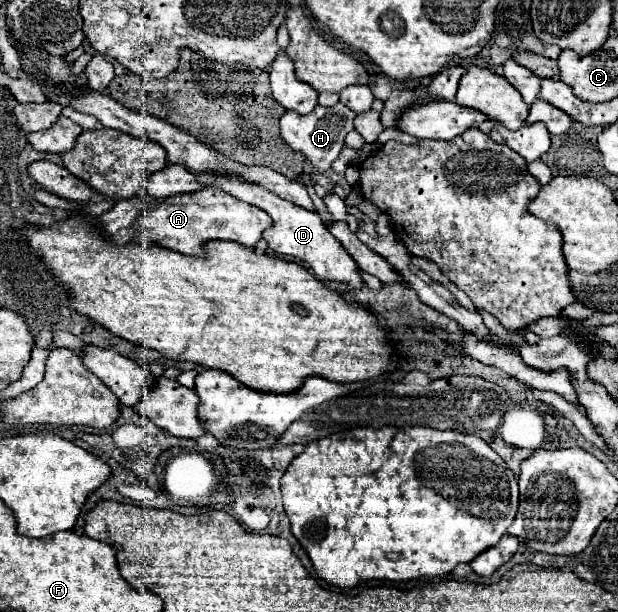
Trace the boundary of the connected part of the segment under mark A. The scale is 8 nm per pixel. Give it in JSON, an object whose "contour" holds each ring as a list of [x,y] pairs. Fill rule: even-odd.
{"contour":[[[203,186],[197,192],[165,198],[155,210],[143,214],[139,218],[139,242],[159,244],[191,256],[203,256],[203,244],[207,240],[231,240],[245,248],[253,248],[269,228],[271,220],[265,210],[245,204],[221,188]]]}

